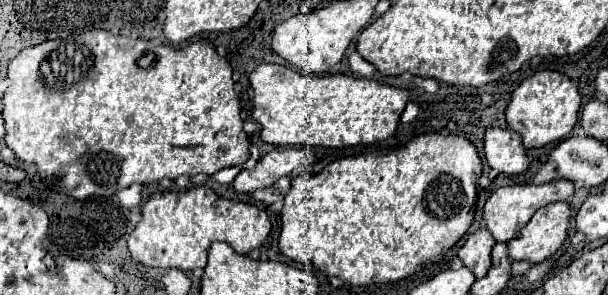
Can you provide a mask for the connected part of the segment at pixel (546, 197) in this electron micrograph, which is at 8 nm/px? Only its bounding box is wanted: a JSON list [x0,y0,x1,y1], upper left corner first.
[483,180,575,242]

